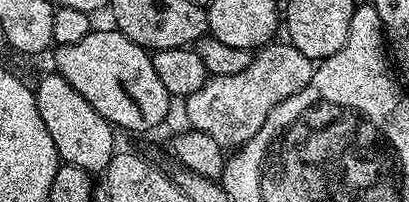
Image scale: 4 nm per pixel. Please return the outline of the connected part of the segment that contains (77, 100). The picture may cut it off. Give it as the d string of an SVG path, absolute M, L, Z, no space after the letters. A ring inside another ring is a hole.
M54 70L48 72L48 76L40 78L39 85L34 85L33 91L41 122L45 122L45 130L49 130L53 146L57 146L60 161L92 174L106 173L117 151L116 129L101 118L101 114L97 114L97 110L93 110L93 106L89 106L89 102L85 102L85 98L81 98L81 94L77 94L63 76Z

